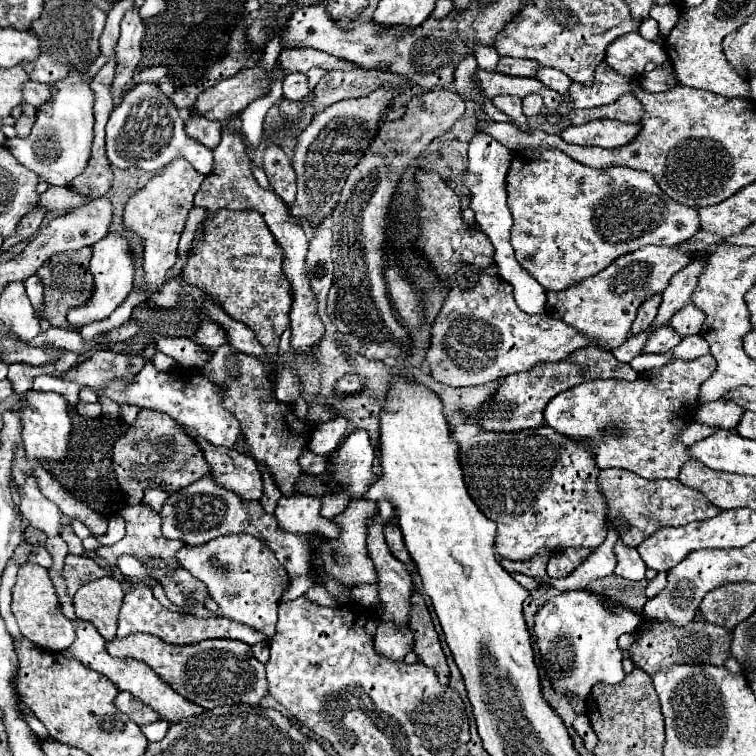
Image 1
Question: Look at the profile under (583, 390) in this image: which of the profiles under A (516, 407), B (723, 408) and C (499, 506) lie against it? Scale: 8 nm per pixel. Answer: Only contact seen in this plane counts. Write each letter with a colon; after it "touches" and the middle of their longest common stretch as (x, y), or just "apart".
A: touches (581, 383)
B: touches (696, 411)
C: touches (563, 435)

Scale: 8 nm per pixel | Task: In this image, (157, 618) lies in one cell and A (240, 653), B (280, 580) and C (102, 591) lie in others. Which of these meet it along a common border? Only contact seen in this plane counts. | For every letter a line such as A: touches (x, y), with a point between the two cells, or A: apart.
A: touches (184, 644)
B: touches (244, 624)
C: touches (118, 615)

